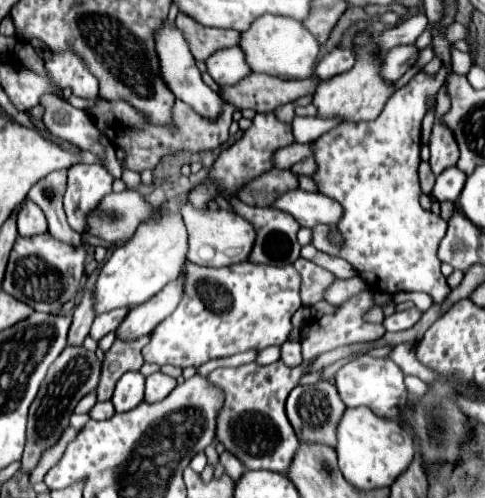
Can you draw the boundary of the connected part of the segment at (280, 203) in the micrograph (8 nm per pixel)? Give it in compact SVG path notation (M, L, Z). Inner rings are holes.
M293 189L283 193L279 199L273 201L273 209L285 211L293 215L293 219L301 227L315 227L319 223L335 225L341 217L341 205L321 193L307 193L301 189Z

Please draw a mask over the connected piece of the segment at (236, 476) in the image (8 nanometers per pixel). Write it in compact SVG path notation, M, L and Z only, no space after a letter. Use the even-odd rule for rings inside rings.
M223 451L219 459L221 459L223 467L225 467L225 473L231 475L233 481L239 481L241 475L247 471L247 469L243 467L243 463L239 463L239 459L235 459L235 455L231 455L229 451Z

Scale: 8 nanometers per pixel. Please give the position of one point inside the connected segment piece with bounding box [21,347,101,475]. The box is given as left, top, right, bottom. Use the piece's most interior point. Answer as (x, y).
(76, 372)

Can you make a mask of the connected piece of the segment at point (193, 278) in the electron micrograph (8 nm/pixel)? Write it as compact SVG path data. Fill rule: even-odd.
M185 261L183 269L185 285L183 285L183 299L177 305L177 309L161 321L151 341L143 347L143 357L147 363L157 365L175 365L175 367L199 367L207 363L209 359L217 357L229 357L241 351L261 351L271 345L283 345L289 341L289 335L293 331L291 317L301 307L299 299L299 273L293 269L293 265L275 267L275 265L253 265L249 261L229 265L229 267L201 267L191 261Z

